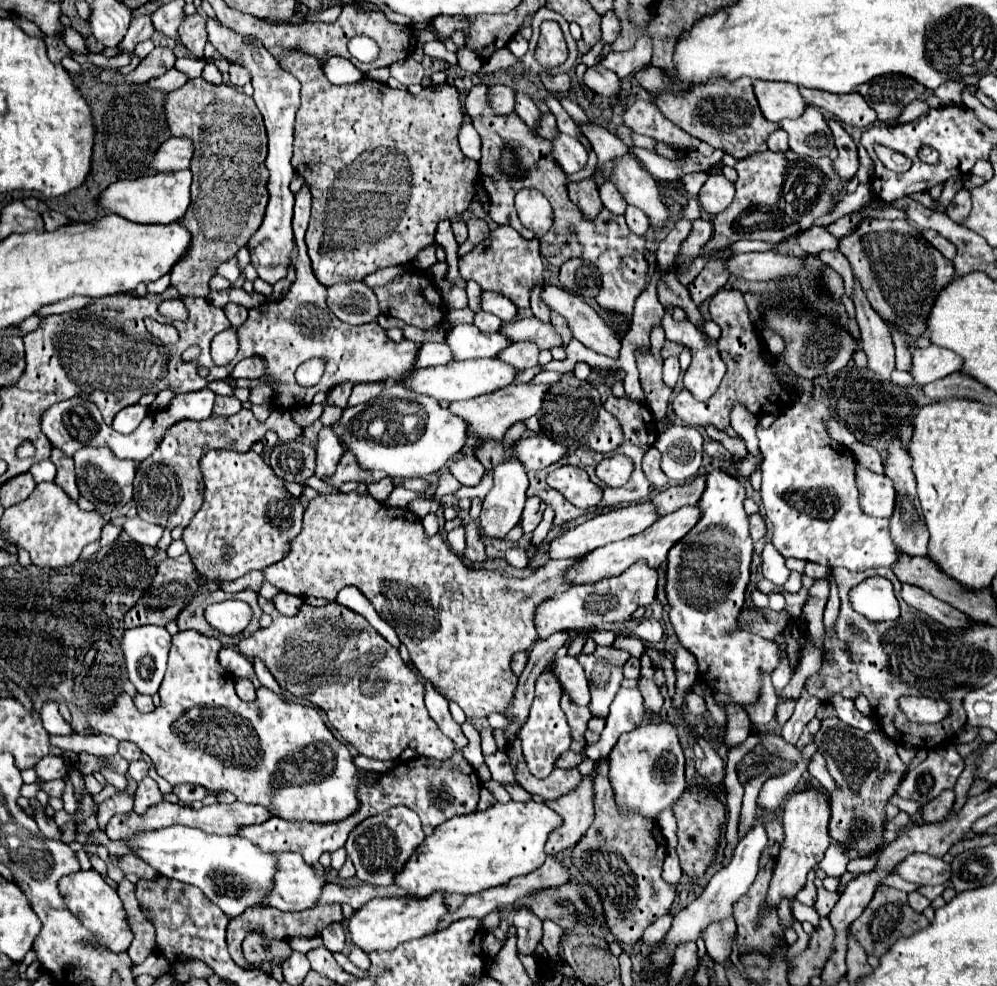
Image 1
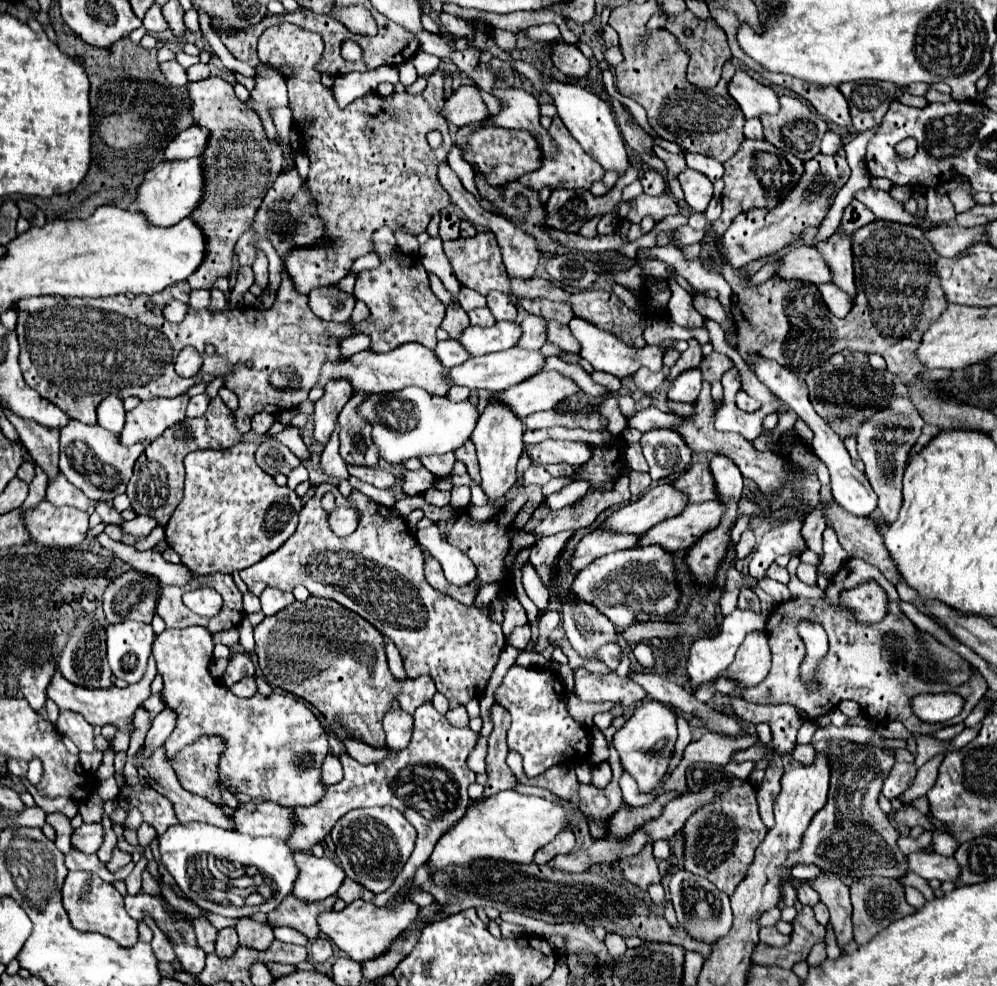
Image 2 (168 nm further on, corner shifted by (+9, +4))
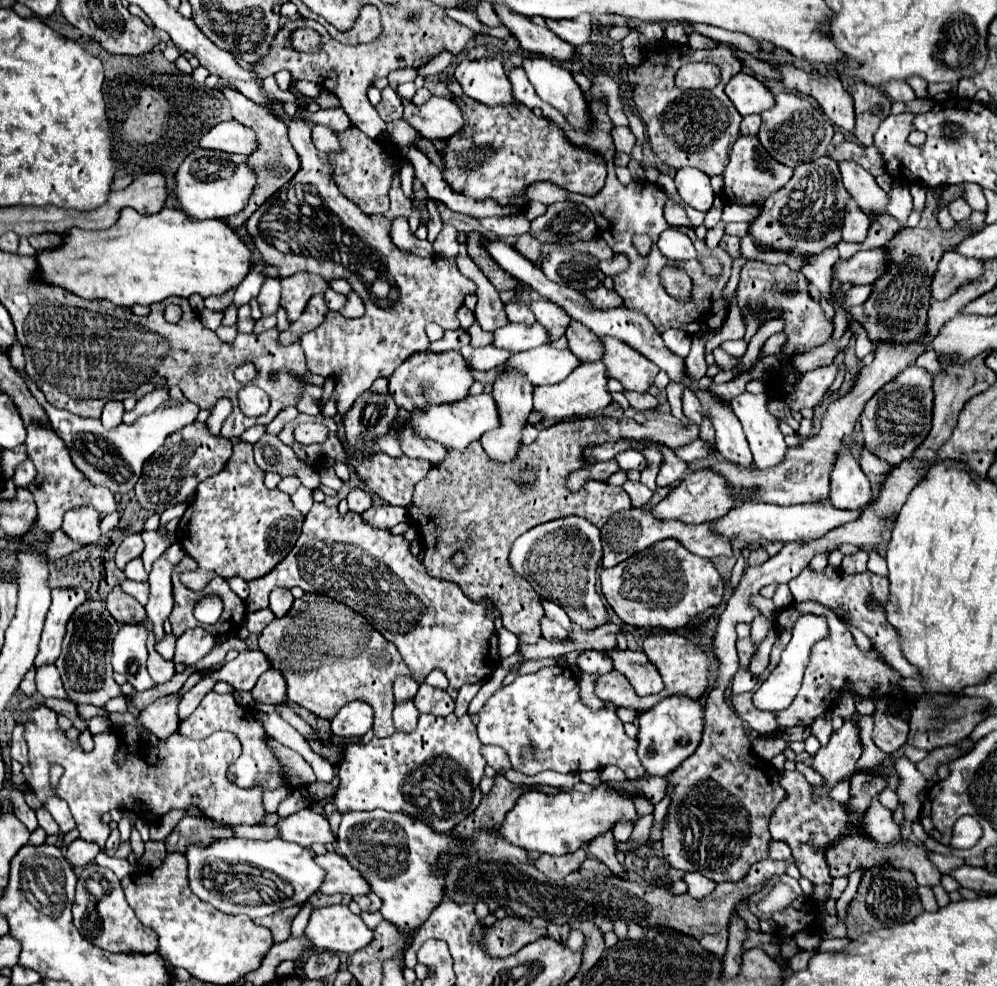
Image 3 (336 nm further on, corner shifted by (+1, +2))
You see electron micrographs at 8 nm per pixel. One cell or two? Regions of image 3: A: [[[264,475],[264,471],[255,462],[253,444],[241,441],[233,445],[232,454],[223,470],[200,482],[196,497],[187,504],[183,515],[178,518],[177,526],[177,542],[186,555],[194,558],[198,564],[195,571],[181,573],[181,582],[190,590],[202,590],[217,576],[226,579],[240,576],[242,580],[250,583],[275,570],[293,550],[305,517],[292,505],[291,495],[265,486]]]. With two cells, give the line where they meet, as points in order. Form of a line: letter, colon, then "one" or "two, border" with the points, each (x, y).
A: one

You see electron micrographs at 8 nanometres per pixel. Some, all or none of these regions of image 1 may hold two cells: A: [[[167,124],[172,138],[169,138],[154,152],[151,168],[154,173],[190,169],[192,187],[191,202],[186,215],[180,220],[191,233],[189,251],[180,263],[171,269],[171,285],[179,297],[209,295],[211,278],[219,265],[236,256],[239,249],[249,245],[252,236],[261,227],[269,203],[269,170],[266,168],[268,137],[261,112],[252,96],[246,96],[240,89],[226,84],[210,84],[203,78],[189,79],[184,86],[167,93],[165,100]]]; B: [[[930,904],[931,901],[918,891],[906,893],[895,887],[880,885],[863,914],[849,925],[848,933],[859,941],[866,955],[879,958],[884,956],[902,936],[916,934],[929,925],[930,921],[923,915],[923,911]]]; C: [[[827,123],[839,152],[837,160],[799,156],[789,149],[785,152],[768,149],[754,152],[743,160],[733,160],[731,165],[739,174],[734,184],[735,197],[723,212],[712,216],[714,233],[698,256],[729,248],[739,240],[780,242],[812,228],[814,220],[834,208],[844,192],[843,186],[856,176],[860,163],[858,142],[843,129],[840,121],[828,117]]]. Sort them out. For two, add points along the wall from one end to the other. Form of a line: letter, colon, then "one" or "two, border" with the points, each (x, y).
A: two, border (172, 136), (182, 135), (192, 142), (193, 152), (189, 164), (190, 168)
B: two, border (908, 893), (908, 903), (916, 911), (922, 913)
C: two, border (832, 160), (831, 167), (843, 185)

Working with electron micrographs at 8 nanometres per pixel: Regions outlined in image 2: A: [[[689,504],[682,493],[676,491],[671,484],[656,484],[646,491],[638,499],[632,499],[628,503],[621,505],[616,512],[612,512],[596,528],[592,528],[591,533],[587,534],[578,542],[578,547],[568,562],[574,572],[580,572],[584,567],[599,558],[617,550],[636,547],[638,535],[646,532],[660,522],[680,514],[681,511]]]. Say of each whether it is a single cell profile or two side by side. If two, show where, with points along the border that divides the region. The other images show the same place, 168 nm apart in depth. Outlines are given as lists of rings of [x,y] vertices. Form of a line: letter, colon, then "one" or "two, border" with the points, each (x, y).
A: two, border (591, 532), (606, 530), (612, 533), (637, 535)

